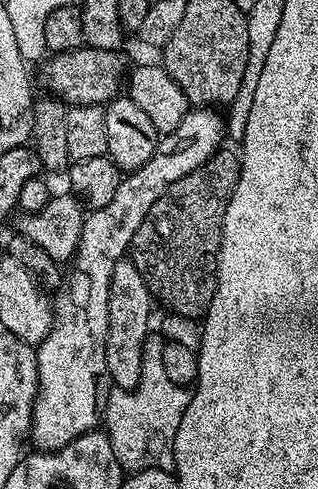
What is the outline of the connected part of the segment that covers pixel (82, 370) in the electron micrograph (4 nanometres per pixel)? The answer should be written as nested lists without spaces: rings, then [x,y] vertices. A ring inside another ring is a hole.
[[[214,108],[187,109],[184,120],[172,128],[172,132],[161,135],[158,147],[152,152],[149,160],[140,168],[129,171],[119,181],[112,200],[104,204],[104,208],[90,210],[83,217],[80,244],[76,248],[73,258],[68,263],[64,274],[64,284],[59,286],[52,298],[54,319],[50,325],[48,336],[37,343],[36,357],[38,360],[38,395],[34,397],[34,411],[30,421],[29,441],[34,441],[39,451],[59,450],[72,440],[89,432],[99,429],[106,412],[106,402],[109,400],[112,383],[104,343],[108,336],[108,296],[112,284],[112,272],[116,264],[127,257],[132,236],[144,224],[148,212],[176,180],[184,180],[192,172],[196,172],[223,145],[224,118]]]

